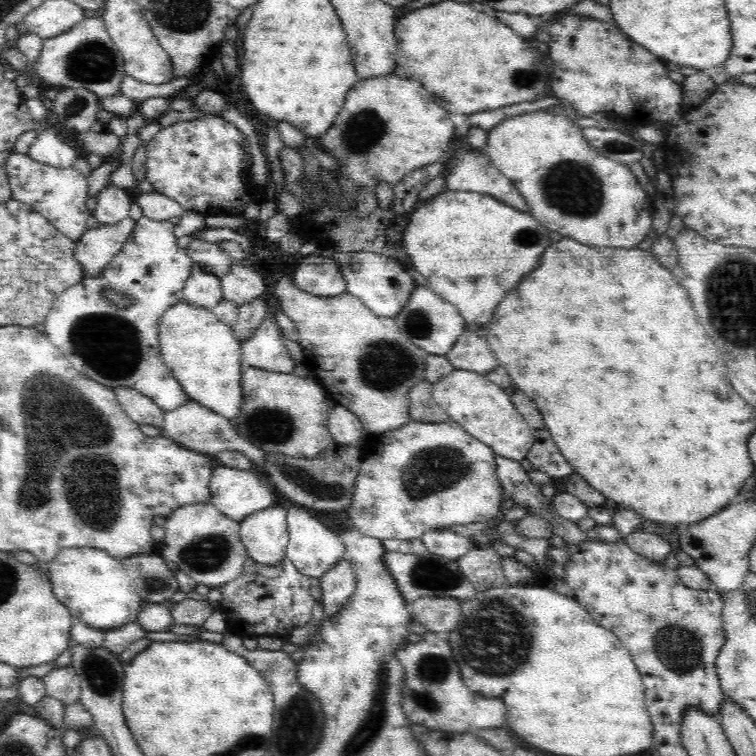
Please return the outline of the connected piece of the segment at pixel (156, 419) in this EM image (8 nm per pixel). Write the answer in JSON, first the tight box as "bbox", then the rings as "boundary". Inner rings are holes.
{"bbox":[114,387,165,430],"boundary":[[[120,387],[114,391],[122,410],[136,424],[150,424],[160,430],[163,428],[165,410],[160,408],[151,397],[140,394],[133,388]]]}

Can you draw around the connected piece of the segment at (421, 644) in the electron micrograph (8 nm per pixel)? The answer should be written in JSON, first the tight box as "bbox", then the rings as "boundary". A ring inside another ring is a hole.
{"bbox":[393,631,506,733],"boundary":[[[428,631],[418,642],[406,644],[393,653],[406,674],[402,682],[402,710],[412,724],[436,731],[470,733],[476,728],[496,728],[498,724],[504,724],[506,706],[500,699],[482,698],[462,684],[460,668],[454,662],[447,640]]]}

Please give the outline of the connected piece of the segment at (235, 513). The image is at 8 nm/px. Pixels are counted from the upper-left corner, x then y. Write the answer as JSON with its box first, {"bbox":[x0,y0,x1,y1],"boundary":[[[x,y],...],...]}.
{"bbox":[209,464,278,521],"boundary":[[[217,464],[212,471],[209,487],[211,492],[209,503],[235,521],[241,521],[252,513],[263,511],[265,508],[275,505],[278,500],[277,488],[268,486],[258,474],[250,472],[250,470],[236,470],[222,464]]]}

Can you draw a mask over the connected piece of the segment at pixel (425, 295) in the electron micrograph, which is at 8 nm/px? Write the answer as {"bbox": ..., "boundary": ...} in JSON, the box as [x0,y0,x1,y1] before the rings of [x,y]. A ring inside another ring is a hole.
{"bbox":[393,285,466,355],"boundary":[[[416,285],[408,302],[393,316],[402,336],[407,337],[415,346],[433,355],[446,355],[466,331],[465,318],[460,311],[442,300],[436,292],[422,285]]]}

